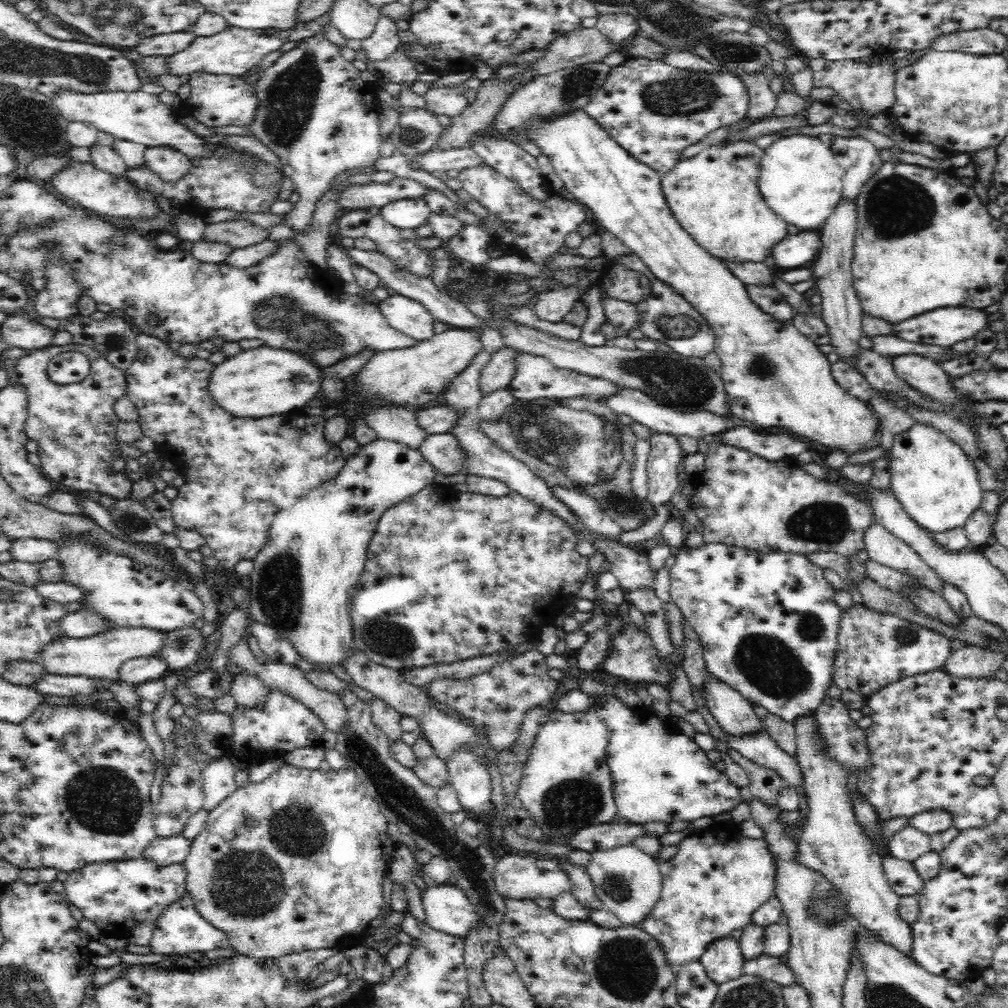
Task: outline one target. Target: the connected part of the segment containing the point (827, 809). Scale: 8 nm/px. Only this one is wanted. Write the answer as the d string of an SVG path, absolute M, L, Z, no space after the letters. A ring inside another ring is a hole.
M815 712L800 718L795 724L796 748L802 776L803 788L808 798L806 824L802 828L795 860L797 864L812 868L820 873L836 889L844 893L848 901L848 912L863 926L872 931L876 939L893 946L911 958L912 928L901 919L898 896L885 877L882 855L872 844L872 839L858 825L854 815L853 798L847 788L847 773L839 762L830 760L823 754L823 742L816 735Z

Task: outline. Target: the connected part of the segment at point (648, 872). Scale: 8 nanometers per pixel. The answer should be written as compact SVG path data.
M632 844L616 846L610 850L594 850L586 871L595 886L596 896L620 922L626 926L640 926L642 920L660 900L662 875L660 862Z

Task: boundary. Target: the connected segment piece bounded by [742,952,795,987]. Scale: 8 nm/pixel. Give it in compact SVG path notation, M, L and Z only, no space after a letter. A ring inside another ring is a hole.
M763 952L756 958L745 960L742 970L744 975L770 980L781 987L795 984L794 973L790 968L779 957L768 956Z

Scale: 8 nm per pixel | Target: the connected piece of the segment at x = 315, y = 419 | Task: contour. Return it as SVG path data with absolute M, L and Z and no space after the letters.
M143 333L137 335L136 344L136 358L125 370L125 392L138 411L137 421L143 435L152 438L165 462L184 479L176 498L171 500L174 524L177 528L199 532L212 549L212 556L220 561L222 570L236 576L234 566L240 560L253 560L266 544L274 514L290 508L300 496L308 496L322 482L332 480L345 468L346 460L336 444L329 446L325 441L326 420L319 413L299 410L272 418L232 416L210 396L208 383L214 363L196 356L192 359L178 356L163 340Z

